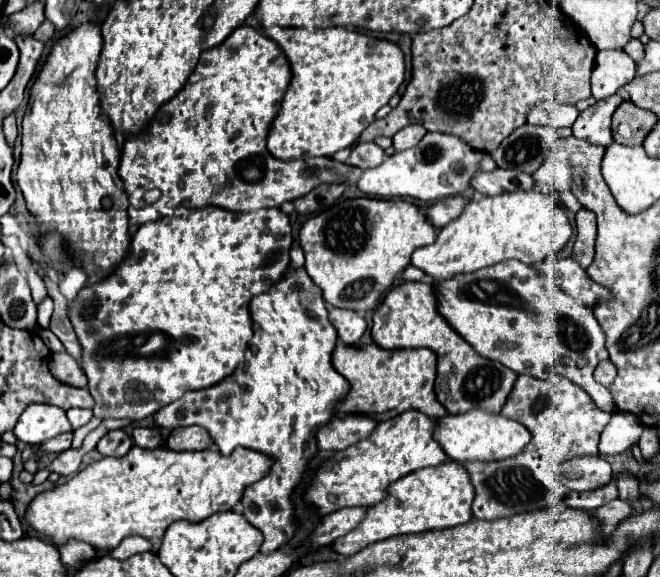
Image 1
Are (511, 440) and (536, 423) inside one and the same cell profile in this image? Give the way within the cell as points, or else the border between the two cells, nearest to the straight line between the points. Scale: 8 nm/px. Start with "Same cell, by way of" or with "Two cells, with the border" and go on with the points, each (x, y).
Two cells, with the border (478, 462), (500, 462), (503, 459), (514, 458), (514, 456), (522, 454), (523, 449), (531, 442), (529, 430), (518, 421), (505, 417), (501, 412)

